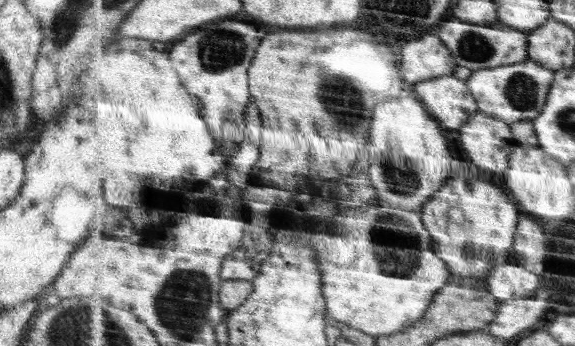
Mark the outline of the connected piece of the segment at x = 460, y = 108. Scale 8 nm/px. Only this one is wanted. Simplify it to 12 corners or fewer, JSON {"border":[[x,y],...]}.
{"border":[[421,82],[419,98],[449,128],[480,111],[469,82]]}

